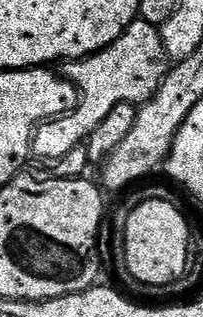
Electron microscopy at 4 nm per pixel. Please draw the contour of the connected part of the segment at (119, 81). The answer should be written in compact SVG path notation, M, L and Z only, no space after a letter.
M137 19L126 27L126 31L110 47L93 53L79 61L66 61L62 65L63 76L73 81L80 91L80 104L76 112L65 113L50 121L43 122L32 136L32 151L38 158L59 163L67 159L76 149L87 142L88 136L118 107L118 103L130 103L137 107L149 101L166 79L170 58L164 46L163 32L157 26Z

